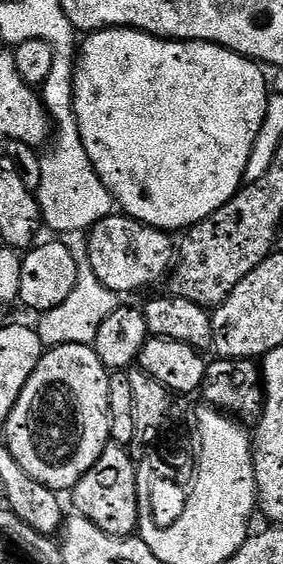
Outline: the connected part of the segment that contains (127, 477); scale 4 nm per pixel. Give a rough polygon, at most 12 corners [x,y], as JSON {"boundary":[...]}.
{"boundary":[[107,445],[73,510],[117,539],[138,529],[138,468]]}

